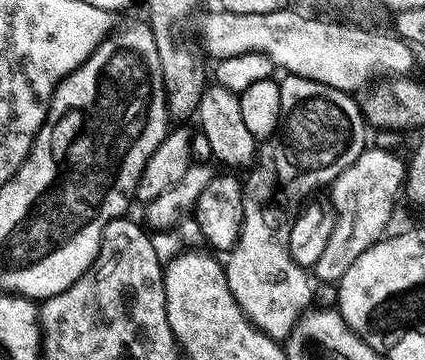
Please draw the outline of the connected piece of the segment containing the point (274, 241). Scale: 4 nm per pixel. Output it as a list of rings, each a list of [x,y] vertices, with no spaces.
[[[285,76],[282,79],[279,82],[281,122],[277,125],[277,131],[260,143],[255,161],[248,171],[250,174],[244,175],[243,228],[239,232],[239,240],[228,251],[226,258],[229,259],[224,259],[223,262],[227,284],[231,288],[231,294],[241,305],[241,310],[265,335],[278,340],[288,338],[297,319],[314,305],[314,275],[291,256],[289,243],[293,220],[299,213],[299,207],[312,195],[309,193],[316,186],[328,187],[337,175],[355,164],[355,160],[367,148],[367,123],[358,99],[352,93],[336,90],[307,78]]]

